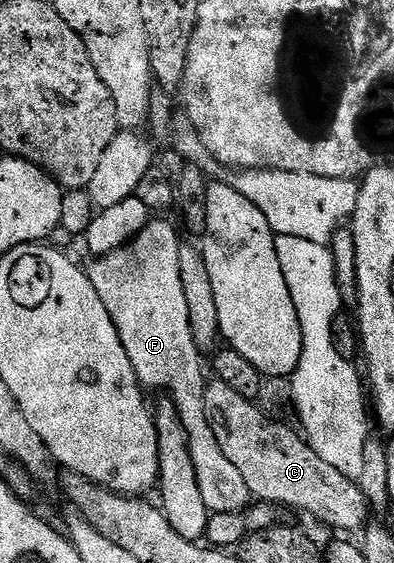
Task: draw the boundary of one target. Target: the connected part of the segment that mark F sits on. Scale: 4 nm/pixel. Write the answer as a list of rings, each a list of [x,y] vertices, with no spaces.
[[[150,219],[149,225],[131,244],[124,244],[106,256],[96,257],[92,261],[93,265],[88,265],[87,275],[91,286],[95,286],[95,294],[99,294],[103,306],[107,306],[111,322],[115,322],[119,342],[123,342],[123,350],[127,350],[127,358],[131,358],[131,366],[142,389],[158,388],[158,393],[168,394],[175,402],[179,418],[187,430],[191,458],[195,462],[195,475],[199,478],[199,494],[203,494],[203,502],[210,513],[244,513],[250,507],[251,495],[234,463],[219,448],[204,406],[207,377],[201,369],[203,352],[195,346],[195,338],[191,338],[187,298],[183,294],[183,282],[179,279],[179,250],[182,243],[182,237],[177,237],[176,230],[167,221]]]

